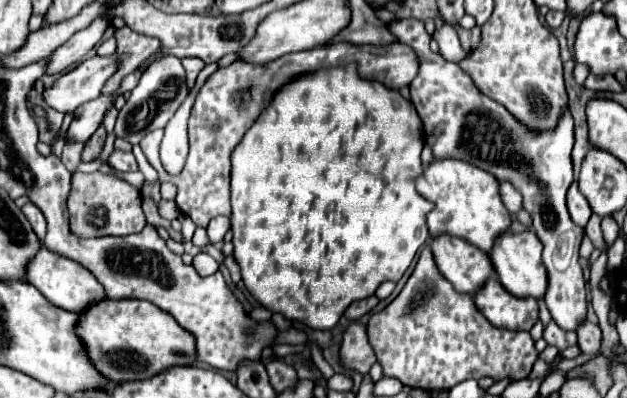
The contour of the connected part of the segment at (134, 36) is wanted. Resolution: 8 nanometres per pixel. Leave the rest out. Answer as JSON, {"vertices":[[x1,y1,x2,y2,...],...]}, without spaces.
{"vertices":[[116,29,116,41,118,41,118,55,120,55,120,69,118,73,114,73,114,77,106,83,106,89,102,89,104,95,114,95,122,83,122,79,136,71,138,65,148,59,152,53,156,53,160,49,158,41,154,41,152,37,142,37,138,33,134,33,132,29]]}

